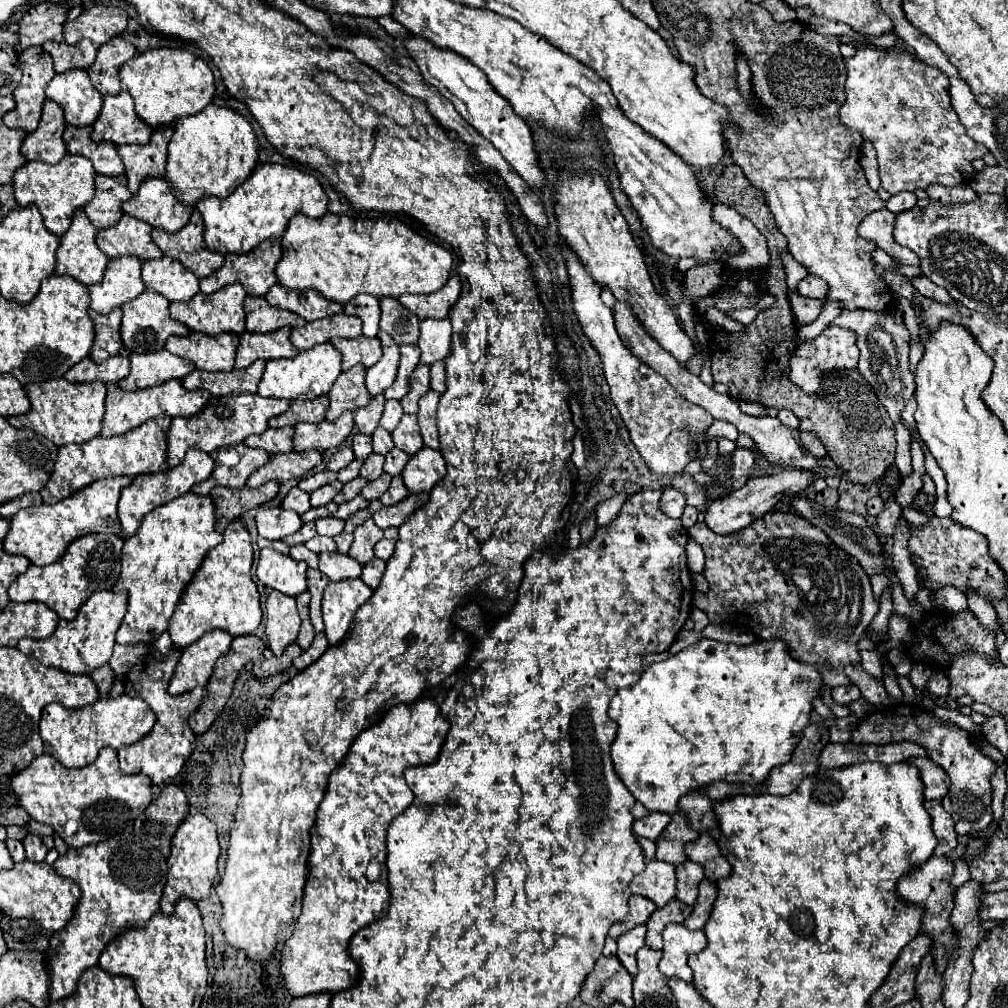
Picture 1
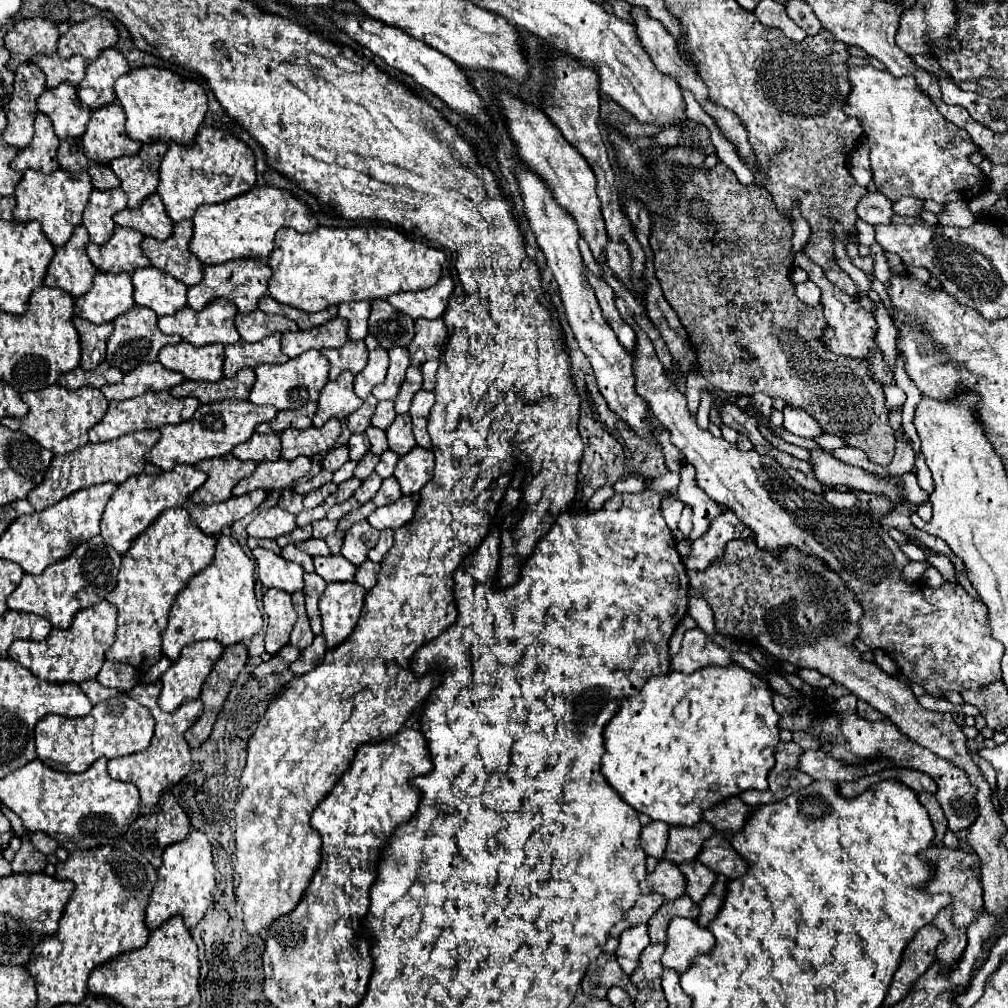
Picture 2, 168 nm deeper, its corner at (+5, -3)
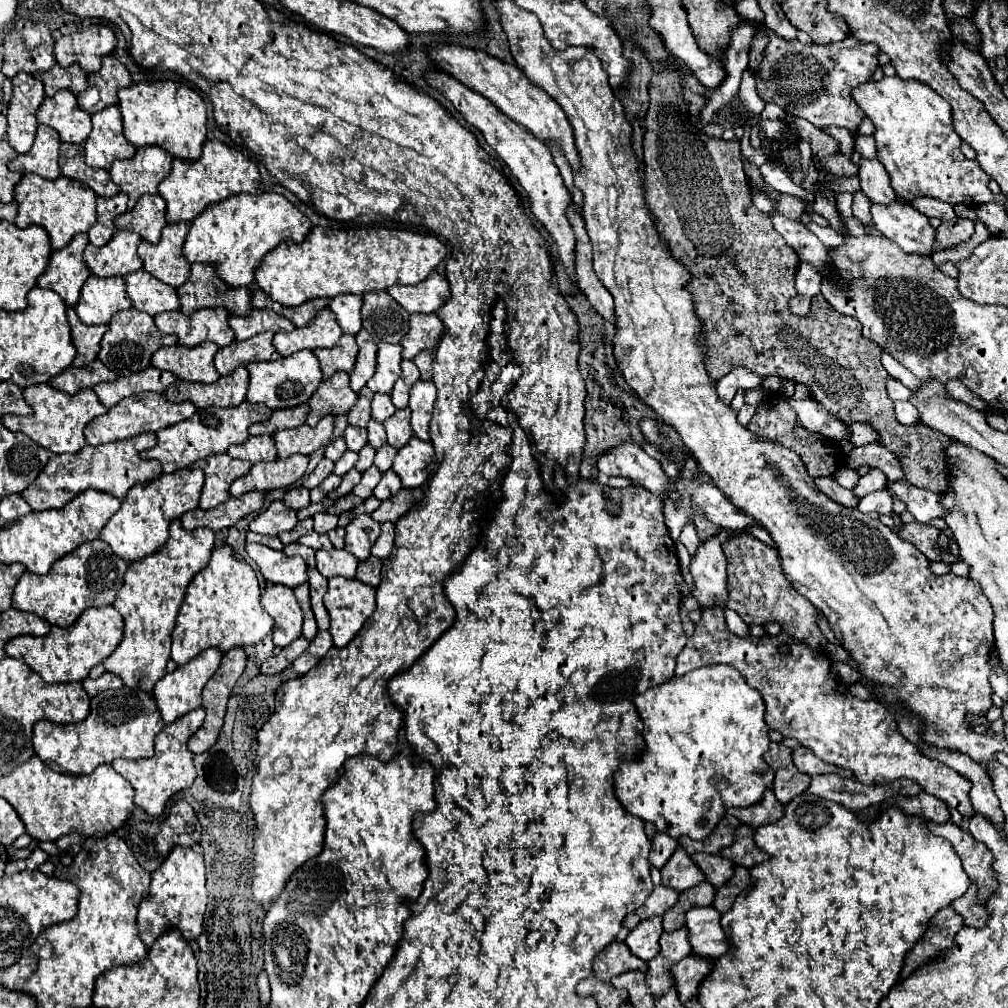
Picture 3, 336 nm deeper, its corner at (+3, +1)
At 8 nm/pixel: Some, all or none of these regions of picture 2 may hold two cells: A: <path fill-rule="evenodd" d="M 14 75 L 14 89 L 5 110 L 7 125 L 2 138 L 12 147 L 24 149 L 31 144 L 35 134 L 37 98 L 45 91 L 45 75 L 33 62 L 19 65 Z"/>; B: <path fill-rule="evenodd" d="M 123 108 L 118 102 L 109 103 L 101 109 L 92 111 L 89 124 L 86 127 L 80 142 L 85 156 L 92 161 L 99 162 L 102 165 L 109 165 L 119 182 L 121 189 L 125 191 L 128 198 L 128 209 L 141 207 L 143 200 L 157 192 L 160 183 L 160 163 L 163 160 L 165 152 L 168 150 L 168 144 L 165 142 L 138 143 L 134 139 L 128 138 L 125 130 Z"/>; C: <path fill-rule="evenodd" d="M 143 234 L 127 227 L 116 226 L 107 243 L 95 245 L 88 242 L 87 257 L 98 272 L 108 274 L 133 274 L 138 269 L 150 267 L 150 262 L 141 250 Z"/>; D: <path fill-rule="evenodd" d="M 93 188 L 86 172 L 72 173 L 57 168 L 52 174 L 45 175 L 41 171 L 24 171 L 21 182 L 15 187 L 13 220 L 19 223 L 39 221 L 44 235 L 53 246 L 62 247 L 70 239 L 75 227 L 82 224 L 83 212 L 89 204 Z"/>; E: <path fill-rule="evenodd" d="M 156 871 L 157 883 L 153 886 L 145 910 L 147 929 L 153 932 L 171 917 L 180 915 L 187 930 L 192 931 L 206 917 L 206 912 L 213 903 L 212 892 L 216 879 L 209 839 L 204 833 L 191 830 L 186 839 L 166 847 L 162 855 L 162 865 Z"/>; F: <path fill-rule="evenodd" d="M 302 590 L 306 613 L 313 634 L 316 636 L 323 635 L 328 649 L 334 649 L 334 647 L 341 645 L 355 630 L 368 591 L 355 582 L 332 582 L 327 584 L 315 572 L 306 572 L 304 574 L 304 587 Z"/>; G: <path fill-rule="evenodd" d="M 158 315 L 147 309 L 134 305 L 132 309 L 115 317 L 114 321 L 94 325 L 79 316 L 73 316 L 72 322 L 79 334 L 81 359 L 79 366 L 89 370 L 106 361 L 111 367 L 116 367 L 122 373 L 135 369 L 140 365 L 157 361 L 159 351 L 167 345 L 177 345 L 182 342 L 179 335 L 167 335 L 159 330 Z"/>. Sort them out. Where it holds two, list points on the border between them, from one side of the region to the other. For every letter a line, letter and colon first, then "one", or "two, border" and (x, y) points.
A: one
B: two, border (142, 144), (135, 154), (116, 156), (107, 163)
C: one
D: one
E: one
F: two, border (328, 584), (317, 603), (321, 617), (322, 634)
G: two, border (112, 322), (113, 330), (105, 342), (104, 360)

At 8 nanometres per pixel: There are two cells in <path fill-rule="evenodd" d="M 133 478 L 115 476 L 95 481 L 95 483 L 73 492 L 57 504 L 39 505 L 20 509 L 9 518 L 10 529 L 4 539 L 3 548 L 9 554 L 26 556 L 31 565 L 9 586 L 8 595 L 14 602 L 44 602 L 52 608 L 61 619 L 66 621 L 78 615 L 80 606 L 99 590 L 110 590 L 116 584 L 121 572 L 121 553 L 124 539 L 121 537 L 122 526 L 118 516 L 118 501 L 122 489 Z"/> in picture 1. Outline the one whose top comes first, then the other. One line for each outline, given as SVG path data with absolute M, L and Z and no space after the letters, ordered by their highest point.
M115 476L95 481L95 483L73 492L57 504L39 505L20 509L9 518L10 529L4 539L3 548L9 554L26 556L31 565L46 566L64 555L68 545L85 534L103 533L121 536L122 526L118 516L118 501L122 489L133 478Z
M85 534L73 540L64 555L46 566L30 565L9 586L8 595L14 602L44 602L61 619L66 621L78 615L80 606L99 590L110 590L116 584L121 572L121 553L124 539L116 534Z

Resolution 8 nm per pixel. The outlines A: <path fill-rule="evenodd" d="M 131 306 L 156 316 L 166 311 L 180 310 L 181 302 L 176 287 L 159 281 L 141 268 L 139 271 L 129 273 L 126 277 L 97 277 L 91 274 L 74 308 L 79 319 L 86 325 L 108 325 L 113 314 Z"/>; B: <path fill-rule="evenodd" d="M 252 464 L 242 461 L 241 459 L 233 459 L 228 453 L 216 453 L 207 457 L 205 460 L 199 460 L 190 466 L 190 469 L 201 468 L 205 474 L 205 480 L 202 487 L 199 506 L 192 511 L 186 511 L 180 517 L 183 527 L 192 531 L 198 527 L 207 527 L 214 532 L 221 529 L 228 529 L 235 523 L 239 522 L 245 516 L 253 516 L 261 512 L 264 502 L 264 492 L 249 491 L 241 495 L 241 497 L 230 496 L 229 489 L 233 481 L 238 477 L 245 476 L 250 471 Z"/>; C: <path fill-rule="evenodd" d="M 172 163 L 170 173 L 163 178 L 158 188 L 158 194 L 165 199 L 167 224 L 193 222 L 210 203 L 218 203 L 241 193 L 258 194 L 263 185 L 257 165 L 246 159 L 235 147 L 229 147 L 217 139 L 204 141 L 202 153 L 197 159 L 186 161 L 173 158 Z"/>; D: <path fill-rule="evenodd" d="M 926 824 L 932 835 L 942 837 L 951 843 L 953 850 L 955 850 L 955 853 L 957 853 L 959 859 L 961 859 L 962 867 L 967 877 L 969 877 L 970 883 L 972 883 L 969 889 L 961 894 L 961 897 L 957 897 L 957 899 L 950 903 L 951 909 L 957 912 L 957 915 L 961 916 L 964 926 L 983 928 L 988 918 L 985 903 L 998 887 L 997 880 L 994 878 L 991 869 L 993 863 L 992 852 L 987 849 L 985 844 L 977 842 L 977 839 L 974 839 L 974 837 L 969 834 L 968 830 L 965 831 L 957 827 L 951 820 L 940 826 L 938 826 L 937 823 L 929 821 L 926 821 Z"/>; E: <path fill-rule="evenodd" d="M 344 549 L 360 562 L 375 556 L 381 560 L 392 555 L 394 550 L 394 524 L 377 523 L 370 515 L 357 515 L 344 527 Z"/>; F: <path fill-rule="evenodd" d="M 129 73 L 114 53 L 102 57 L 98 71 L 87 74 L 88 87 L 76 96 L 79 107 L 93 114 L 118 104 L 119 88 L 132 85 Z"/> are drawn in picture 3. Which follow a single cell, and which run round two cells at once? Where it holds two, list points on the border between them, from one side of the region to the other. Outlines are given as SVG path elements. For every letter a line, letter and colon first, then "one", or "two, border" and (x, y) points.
A: two, border (124, 277), (126, 294), (132, 305)
B: two, border (230, 496), (210, 508), (198, 506)
C: one
D: two, border (972, 884), (977, 888), (976, 900), (984, 904)
E: two, border (380, 524), (379, 534), (369, 551), (370, 555)
F: one

